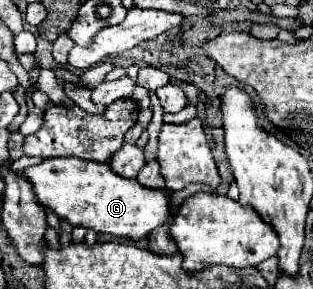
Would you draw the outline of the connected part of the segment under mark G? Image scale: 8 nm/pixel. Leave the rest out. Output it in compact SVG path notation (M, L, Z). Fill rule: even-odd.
M63 156L43 160L21 172L33 186L37 202L57 214L59 220L67 220L71 226L95 230L97 234L109 234L115 238L141 240L153 228L165 224L171 216L169 192L151 192L137 180L117 176L107 164L87 162L77 156Z

